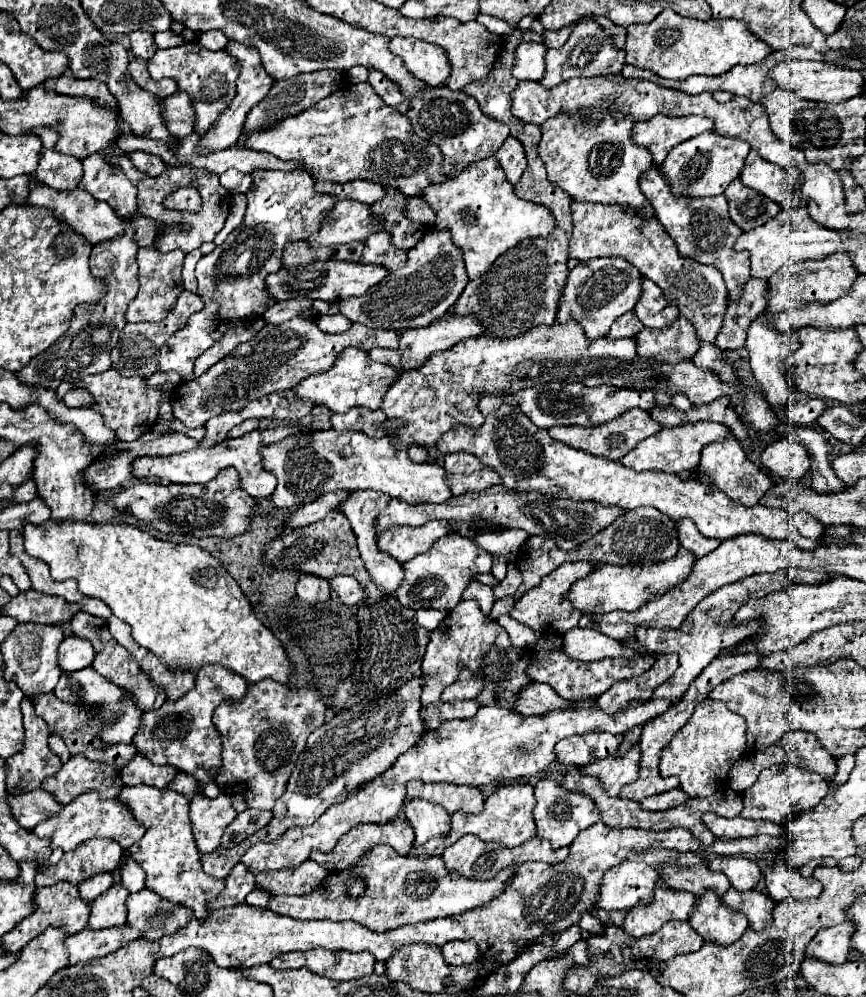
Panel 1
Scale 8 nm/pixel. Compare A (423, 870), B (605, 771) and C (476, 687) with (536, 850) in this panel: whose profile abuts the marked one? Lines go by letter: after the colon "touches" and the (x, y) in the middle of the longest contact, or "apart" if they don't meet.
A: touches (472, 877)
B: apart
C: apart

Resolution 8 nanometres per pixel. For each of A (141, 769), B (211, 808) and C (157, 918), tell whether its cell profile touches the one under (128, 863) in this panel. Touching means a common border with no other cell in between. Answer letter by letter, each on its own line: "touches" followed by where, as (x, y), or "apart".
A: apart
B: apart
C: touches (138, 891)

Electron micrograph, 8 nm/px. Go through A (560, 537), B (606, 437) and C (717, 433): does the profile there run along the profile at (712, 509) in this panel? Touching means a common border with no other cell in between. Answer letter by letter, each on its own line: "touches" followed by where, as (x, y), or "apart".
A: touches (563, 498)
B: touches (579, 449)
C: touches (646, 469)

